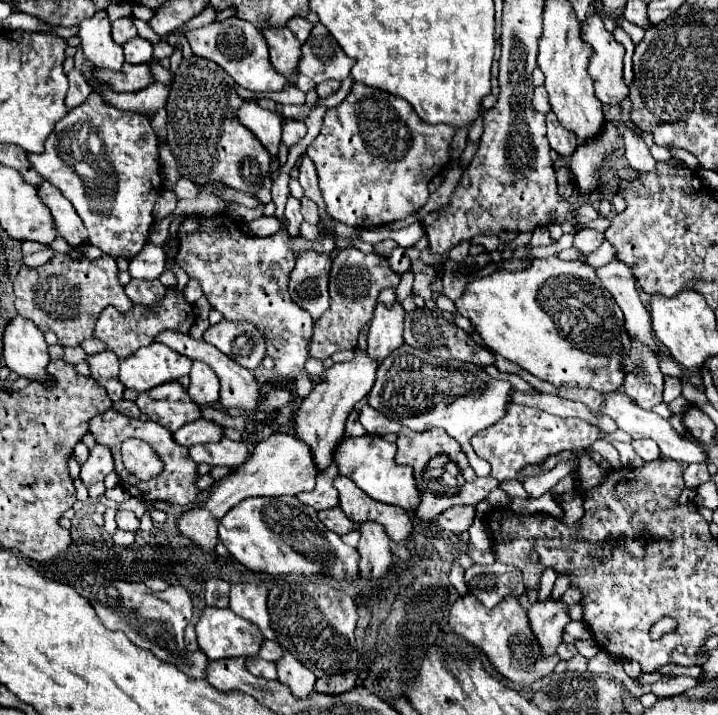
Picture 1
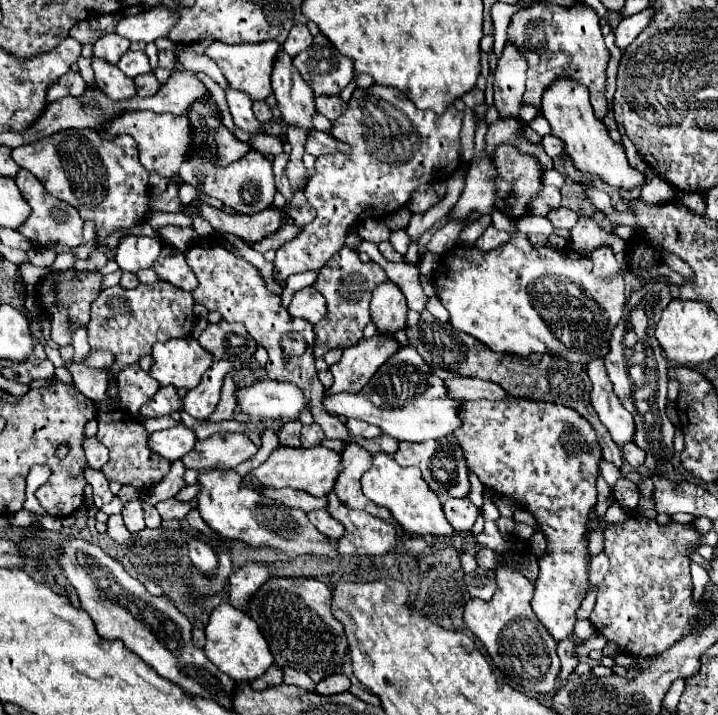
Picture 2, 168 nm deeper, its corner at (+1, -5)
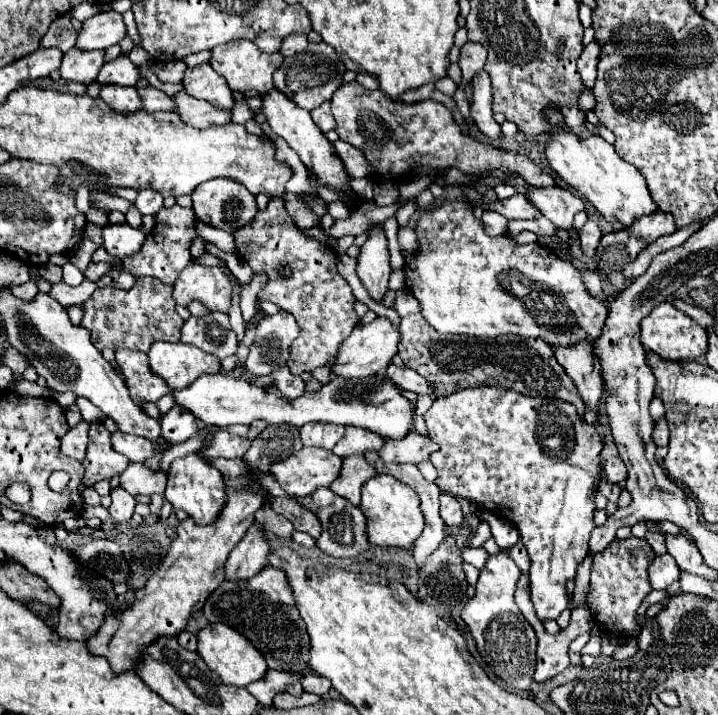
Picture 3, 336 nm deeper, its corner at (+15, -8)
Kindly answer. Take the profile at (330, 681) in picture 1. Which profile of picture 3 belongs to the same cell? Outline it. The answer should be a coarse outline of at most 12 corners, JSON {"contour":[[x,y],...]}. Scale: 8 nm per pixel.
{"contour":[[306,674],[302,686],[306,692],[328,694],[332,684],[316,674]]}

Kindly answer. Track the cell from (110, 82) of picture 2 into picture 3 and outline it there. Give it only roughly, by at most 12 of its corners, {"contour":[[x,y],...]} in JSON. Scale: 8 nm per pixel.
{"contour":[[102,86],[100,98],[120,114],[142,110],[136,88]]}

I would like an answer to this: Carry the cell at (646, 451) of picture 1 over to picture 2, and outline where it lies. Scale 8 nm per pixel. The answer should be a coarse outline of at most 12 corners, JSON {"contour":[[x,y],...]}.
{"contour":[[634,443],[622,447],[624,459],[632,467],[640,467],[646,461],[646,453]]}

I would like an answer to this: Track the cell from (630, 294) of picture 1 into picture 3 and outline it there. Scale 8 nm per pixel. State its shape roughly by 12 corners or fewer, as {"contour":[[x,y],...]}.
{"contour":[[586,220],[580,232],[580,248],[588,258],[602,236],[594,220]]}

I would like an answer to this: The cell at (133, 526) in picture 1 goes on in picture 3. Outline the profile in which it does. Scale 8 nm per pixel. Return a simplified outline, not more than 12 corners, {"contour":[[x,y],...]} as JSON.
{"contour":[[112,488],[110,516],[128,522],[136,500],[124,488]]}

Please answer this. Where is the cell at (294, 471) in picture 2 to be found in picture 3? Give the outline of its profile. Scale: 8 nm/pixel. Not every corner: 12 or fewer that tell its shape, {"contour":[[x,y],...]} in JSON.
{"contour":[[304,446],[270,472],[286,494],[310,496],[340,476],[330,450]]}

